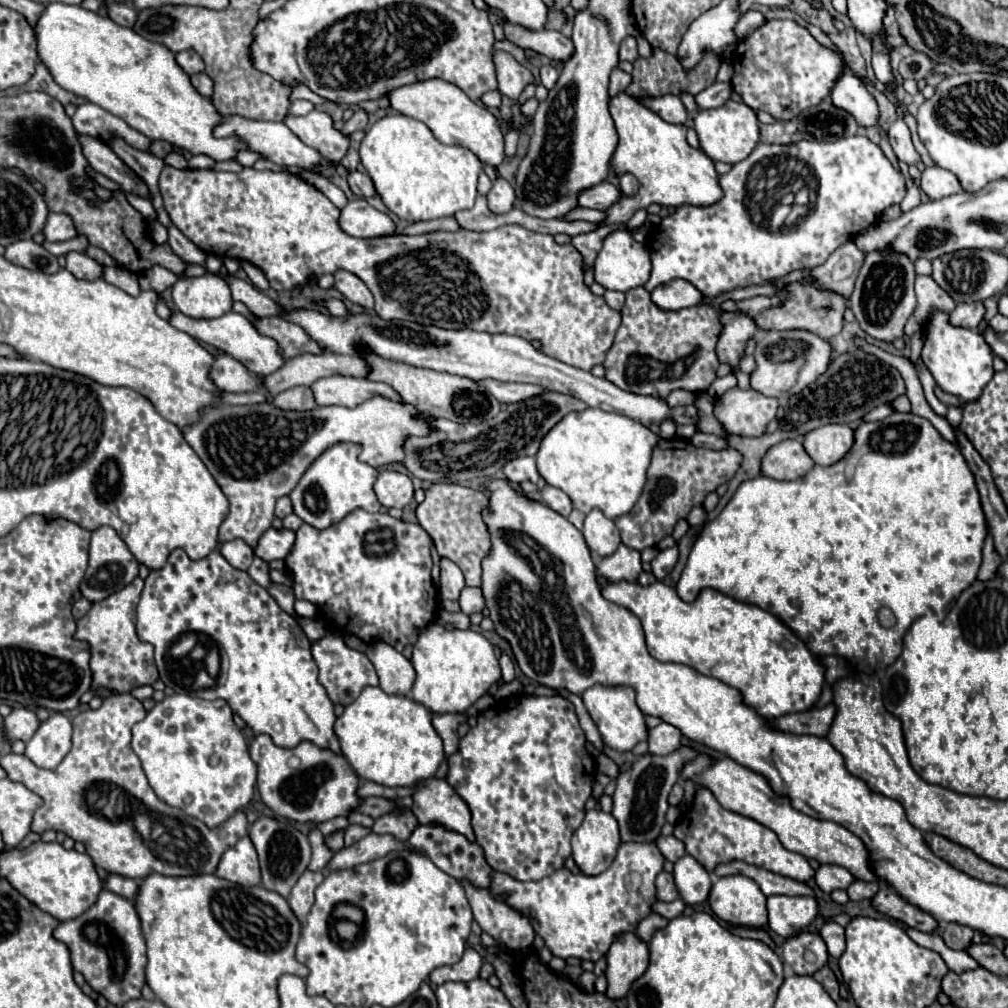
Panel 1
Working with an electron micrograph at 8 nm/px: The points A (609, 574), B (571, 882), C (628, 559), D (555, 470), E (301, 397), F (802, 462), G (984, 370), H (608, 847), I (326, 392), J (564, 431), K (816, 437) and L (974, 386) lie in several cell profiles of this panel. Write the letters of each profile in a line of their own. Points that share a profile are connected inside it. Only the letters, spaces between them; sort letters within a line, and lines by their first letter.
A C
B
D J
E
F
G L
H
I
K

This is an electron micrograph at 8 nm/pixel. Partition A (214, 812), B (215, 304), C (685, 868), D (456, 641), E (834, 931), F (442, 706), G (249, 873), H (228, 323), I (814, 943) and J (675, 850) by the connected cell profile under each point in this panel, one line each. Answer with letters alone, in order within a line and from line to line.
A
B
C
D F
E
G
H
I
J

